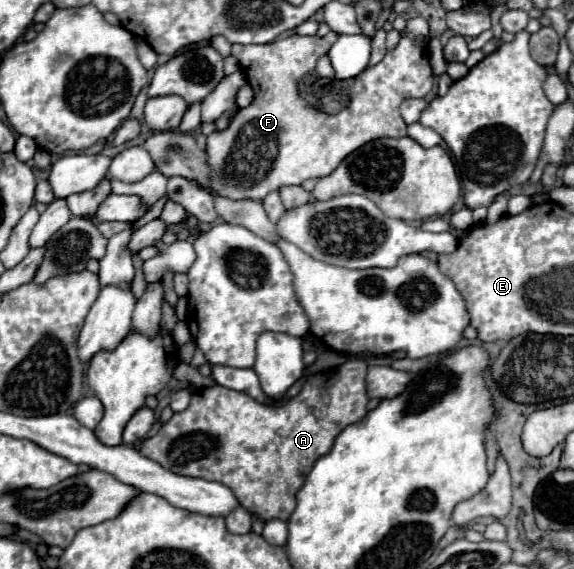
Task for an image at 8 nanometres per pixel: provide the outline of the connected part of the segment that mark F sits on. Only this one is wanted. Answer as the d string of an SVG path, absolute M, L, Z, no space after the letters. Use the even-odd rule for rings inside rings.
M415 16L407 20L407 28L401 34L399 44L385 54L385 58L375 64L367 66L363 72L359 72L353 78L339 80L333 78L329 86L319 86L319 80L313 80L311 84L305 84L303 78L315 74L315 66L319 56L327 54L333 42L337 40L335 32L329 32L327 36L299 36L291 34L285 38L279 38L269 44L233 44L231 56L235 56L241 64L241 68L247 74L249 84L255 90L255 98L247 108L239 108L233 116L233 122L229 124L229 130L215 130L207 136L207 152L209 152L209 166L211 166L211 188L227 198L243 200L263 200L269 192L279 190L283 186L301 184L307 178L321 178L331 174L345 156L349 156L353 150L361 148L365 142L377 140L377 138L401 138L407 136L407 124L403 122L399 114L399 106L405 98L423 98L431 92L435 74L429 64L429 54L425 44L429 42L429 24L425 18ZM325 90L339 92L349 104L343 106L337 114L327 114L323 110L317 110L317 94Z

